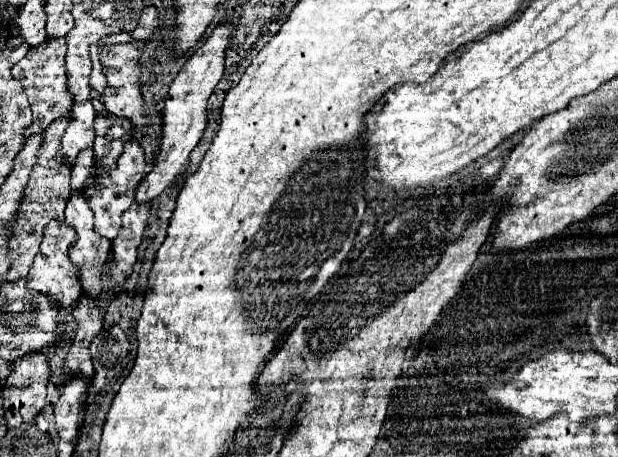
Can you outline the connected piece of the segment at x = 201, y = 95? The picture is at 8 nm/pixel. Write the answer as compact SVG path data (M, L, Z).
M229 19L221 21L219 25L215 25L215 29L207 37L207 41L191 57L187 57L185 65L181 67L181 71L177 73L175 81L171 83L169 95L167 95L165 105L163 105L163 143L161 143L161 153L157 157L157 163L155 163L153 171L149 175L145 175L145 179L137 187L135 199L139 203L151 201L153 197L157 197L179 175L181 167L189 159L189 153L199 143L199 139L201 139L201 135L205 131L205 125L207 125L207 111L205 111L207 99L211 97L213 87L223 77L225 51L227 51L229 41L231 41L231 31L233 31L233 23Z

